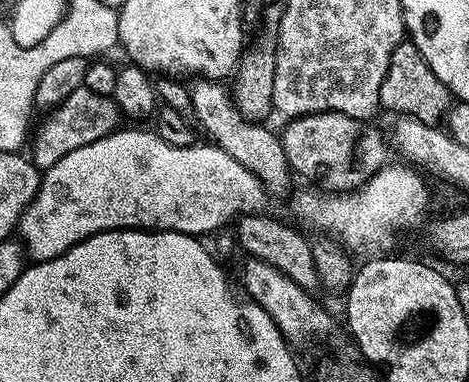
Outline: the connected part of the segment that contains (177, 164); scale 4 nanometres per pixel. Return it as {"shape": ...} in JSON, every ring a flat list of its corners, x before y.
{"shape":[[115,129,100,140,91,141,88,145,74,149,73,152,62,157,52,168,45,170,41,174,38,193,32,198,27,209,21,213,18,228,19,242,24,244,24,250,29,260,53,259,62,253,66,253,66,249,70,249,74,245,86,241,90,236,97,235,103,231,155,229,158,231,177,231,183,235,204,237,207,231,216,231,223,223,230,222,229,224,231,224,233,221,239,220,241,215,255,215,267,208,264,206,267,205,268,199,270,200,270,195,264,189,264,182,258,177,254,177,254,173,250,173,250,169,246,169,246,165,238,165,238,161,234,161,234,157,230,157,230,153,226,153,221,147,215,146,208,141,197,141,190,147,170,145,170,141,162,141,162,137,152,129,148,129,148,131,122,130]]}

